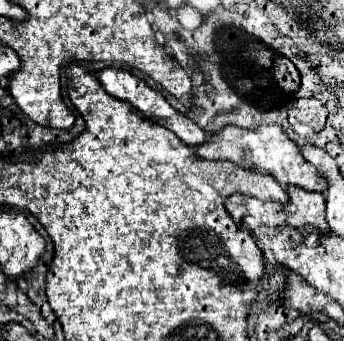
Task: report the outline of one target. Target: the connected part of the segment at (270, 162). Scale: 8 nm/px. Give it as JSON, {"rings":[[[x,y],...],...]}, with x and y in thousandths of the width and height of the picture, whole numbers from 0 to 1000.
{"rings":[[[805,361],[759,367],[747,378],[701,378],[683,367],[660,367],[648,378],[637,378],[631,390],[619,390],[613,408],[602,408],[590,425],[573,425],[567,443],[590,466],[677,472],[695,490],[712,490],[730,501],[776,501],[823,548],[852,537],[852,543],[881,548],[892,560],[927,560],[927,566],[945,566],[945,548],[951,548],[945,525],[933,513],[922,513],[916,490],[881,466],[869,431],[823,390],[823,378]]]}

